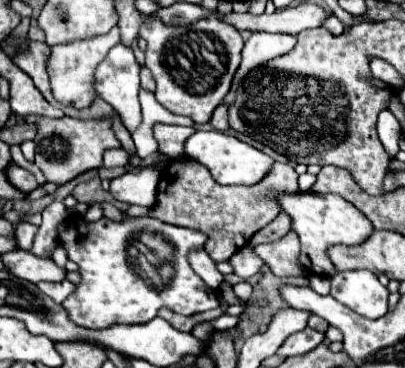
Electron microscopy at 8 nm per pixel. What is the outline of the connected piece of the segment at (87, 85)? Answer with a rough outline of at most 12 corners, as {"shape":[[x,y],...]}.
{"shape":[[119,29],[51,47],[55,99],[85,109],[97,97],[95,65],[119,43]]}

